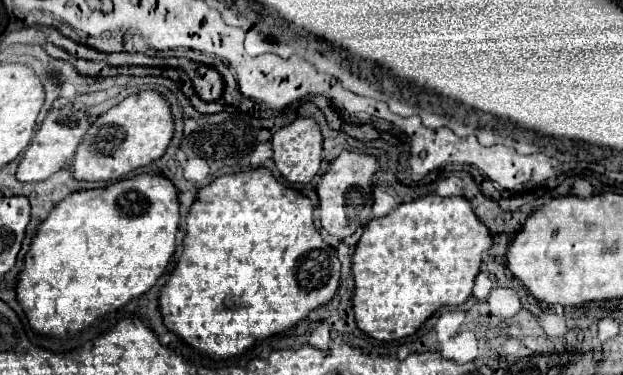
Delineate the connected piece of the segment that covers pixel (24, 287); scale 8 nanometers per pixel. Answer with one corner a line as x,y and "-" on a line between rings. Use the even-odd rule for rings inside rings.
139,174
105,188
75,192
61,200
51,210
47,220
39,224
37,236
25,254
25,266
17,278
17,300
29,320
31,330
51,338
77,334
83,328
91,326
97,318
145,294
165,272
175,252
177,230
177,190
161,174

